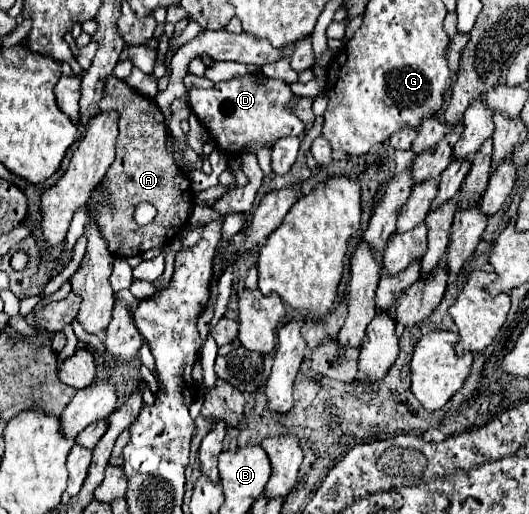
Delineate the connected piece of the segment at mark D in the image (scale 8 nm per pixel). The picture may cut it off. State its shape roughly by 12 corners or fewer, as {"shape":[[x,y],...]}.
{"shape":[[262,73],[190,89],[226,153],[300,135],[288,83]]}

